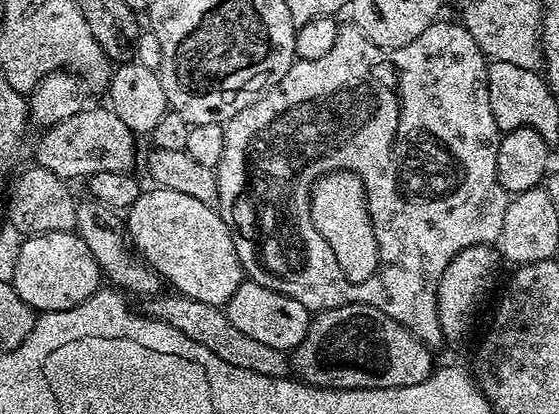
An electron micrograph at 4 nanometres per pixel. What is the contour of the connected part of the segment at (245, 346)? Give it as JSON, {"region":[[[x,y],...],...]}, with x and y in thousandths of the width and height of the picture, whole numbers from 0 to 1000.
{"region":[[[293,705],[284,715],[267,717],[259,729],[265,732],[254,739],[254,749],[265,766],[281,768],[304,783],[308,792],[318,792],[329,812],[340,812],[340,821],[354,821],[354,831],[361,831],[361,841],[376,841],[376,850],[383,850],[390,870],[404,870],[404,879],[419,879],[419,889],[462,899],[462,908],[517,911],[517,857],[497,841],[483,841],[483,831],[467,831],[465,824],[440,812],[440,802],[419,792],[395,742],[361,734],[361,725],[347,725],[313,705]]]}

